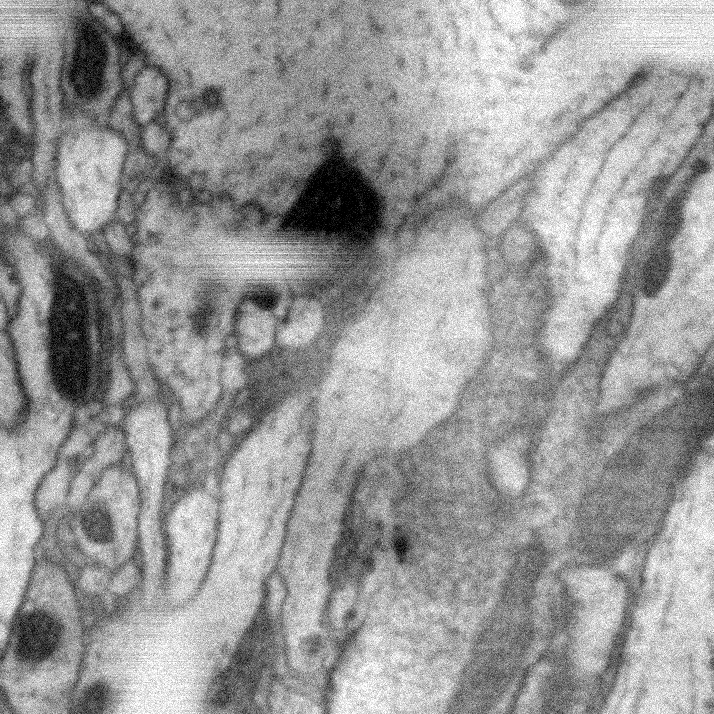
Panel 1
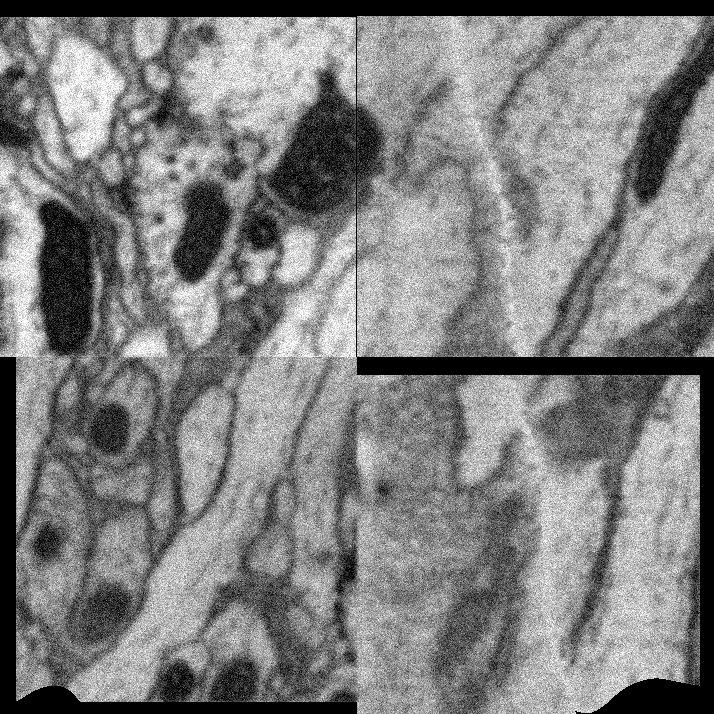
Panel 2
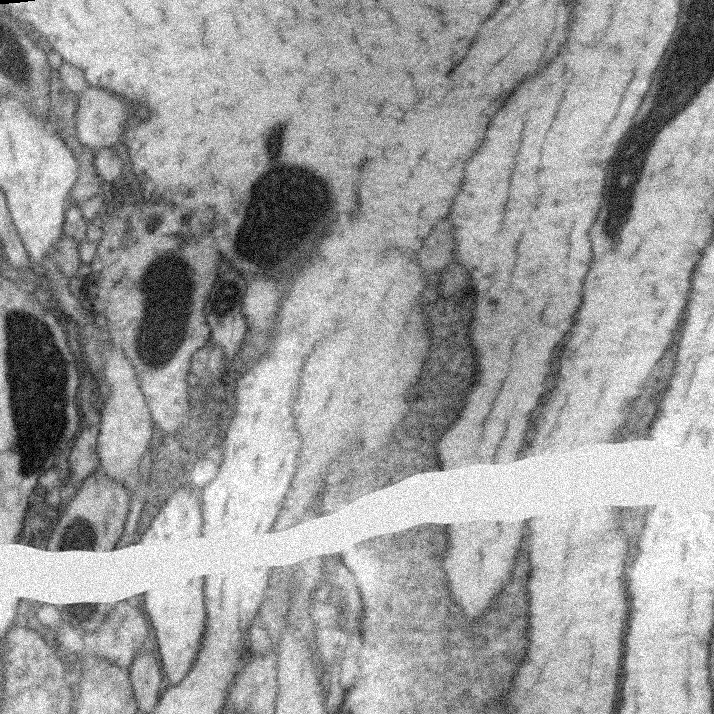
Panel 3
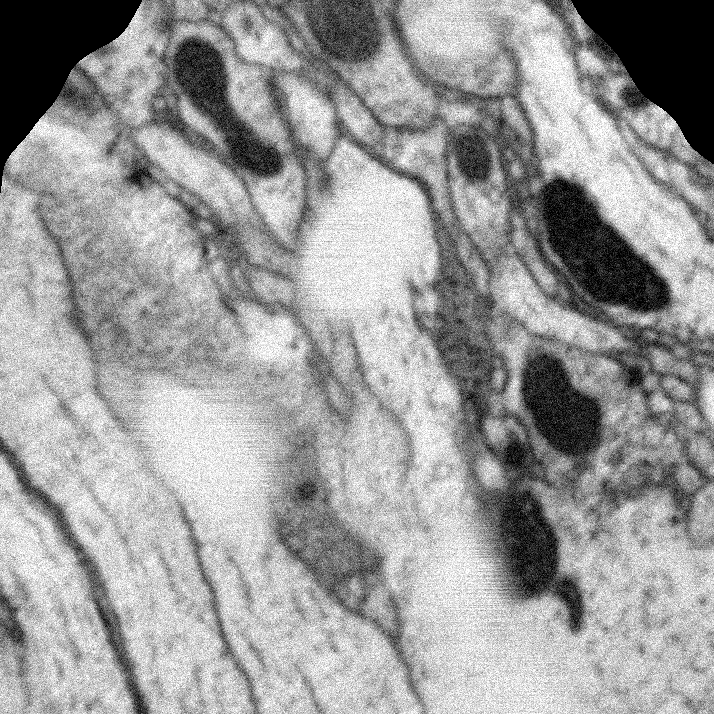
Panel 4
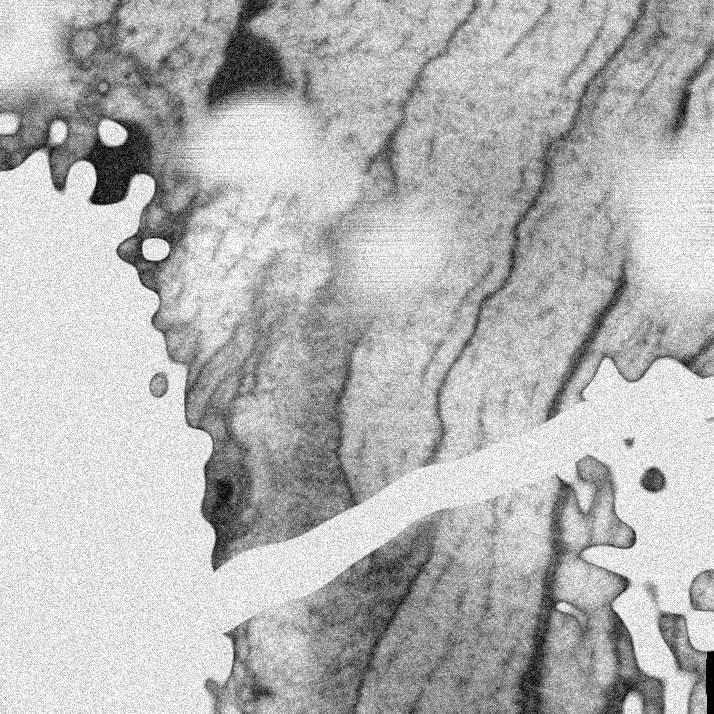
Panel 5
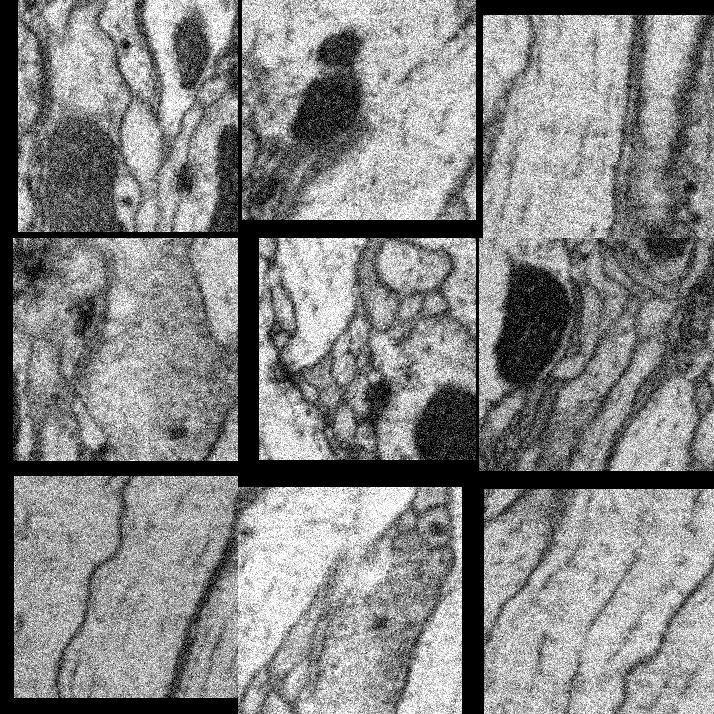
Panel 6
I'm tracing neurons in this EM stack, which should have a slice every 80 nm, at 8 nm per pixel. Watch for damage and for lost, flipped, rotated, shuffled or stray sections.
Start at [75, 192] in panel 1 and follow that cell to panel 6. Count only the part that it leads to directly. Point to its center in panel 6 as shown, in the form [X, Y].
[318, 251]

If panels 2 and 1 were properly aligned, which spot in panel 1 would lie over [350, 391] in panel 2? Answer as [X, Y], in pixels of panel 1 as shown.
[335, 480]

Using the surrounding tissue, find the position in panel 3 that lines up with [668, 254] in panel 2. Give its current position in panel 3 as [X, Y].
[639, 316]

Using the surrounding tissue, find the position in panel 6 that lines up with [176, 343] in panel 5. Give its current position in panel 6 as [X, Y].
[239, 646]

